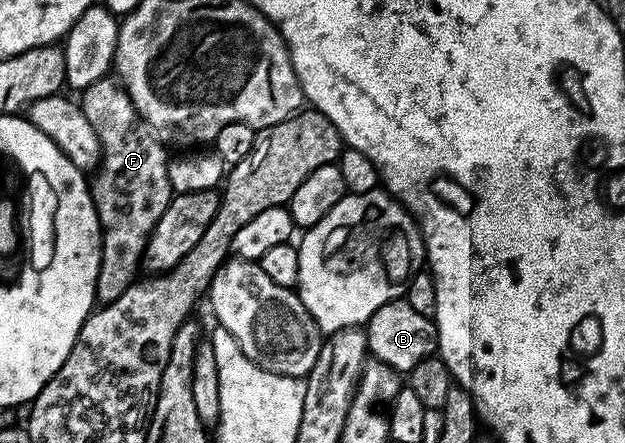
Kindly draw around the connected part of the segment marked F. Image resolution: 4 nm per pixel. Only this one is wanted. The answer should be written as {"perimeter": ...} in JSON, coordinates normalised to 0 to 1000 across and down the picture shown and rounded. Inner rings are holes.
{"perimeter":[[[184,178],[154,181],[149,190],[141,190],[134,199],[134,210],[125,217],[125,233],[131,257],[138,257],[138,269],[144,273],[144,284],[150,284],[150,302],[157,302],[157,321],[160,323],[160,377],[152,381],[150,395],[144,406],[147,427],[147,454],[154,467],[154,481],[160,494],[160,607],[157,609],[157,637],[154,639],[154,675],[162,688],[174,686],[190,673],[197,659],[219,630],[218,612],[227,605],[230,585],[230,567],[237,560],[237,540],[243,533],[246,510],[253,510],[253,492],[259,492],[259,483],[266,483],[266,465],[275,451],[278,440],[272,420],[272,397],[269,393],[269,363],[272,359],[270,336],[258,325],[256,314],[243,300],[237,278],[234,278],[221,257],[221,248],[214,248],[214,239],[208,230],[208,221],[202,212],[202,203],[192,196]]]}

